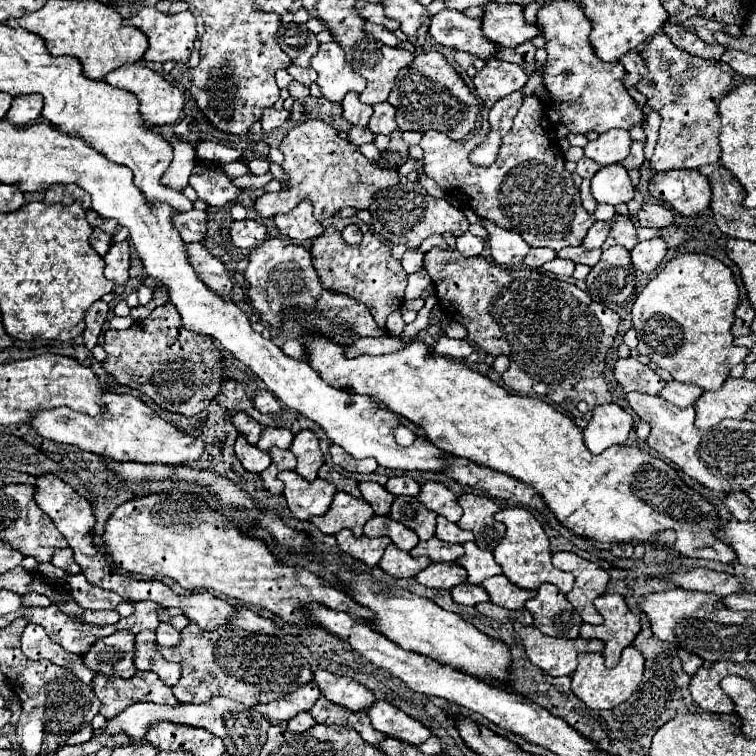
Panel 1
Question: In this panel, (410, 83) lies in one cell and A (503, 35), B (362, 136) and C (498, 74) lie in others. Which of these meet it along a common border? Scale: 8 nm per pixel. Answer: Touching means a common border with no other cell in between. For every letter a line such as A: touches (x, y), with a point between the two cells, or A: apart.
A: apart
B: apart
C: touches (479, 100)

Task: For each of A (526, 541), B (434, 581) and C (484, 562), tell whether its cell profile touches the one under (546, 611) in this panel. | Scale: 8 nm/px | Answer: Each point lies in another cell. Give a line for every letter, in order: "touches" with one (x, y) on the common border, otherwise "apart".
A: touches (554, 585)
B: apart
C: apart

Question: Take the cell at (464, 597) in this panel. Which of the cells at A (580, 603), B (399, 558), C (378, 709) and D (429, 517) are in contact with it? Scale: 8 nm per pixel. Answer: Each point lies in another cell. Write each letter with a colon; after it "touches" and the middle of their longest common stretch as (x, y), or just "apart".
A: apart
B: apart
C: apart
D: apart

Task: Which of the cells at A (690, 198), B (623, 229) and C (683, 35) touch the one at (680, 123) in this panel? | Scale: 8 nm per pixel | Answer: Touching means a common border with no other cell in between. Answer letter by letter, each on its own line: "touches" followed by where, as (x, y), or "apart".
A: touches (674, 169)
B: apart
C: touches (684, 49)

